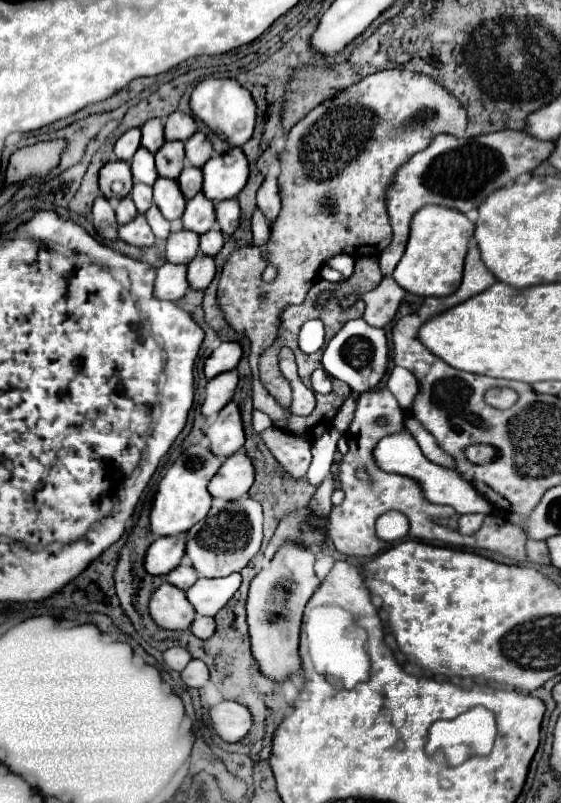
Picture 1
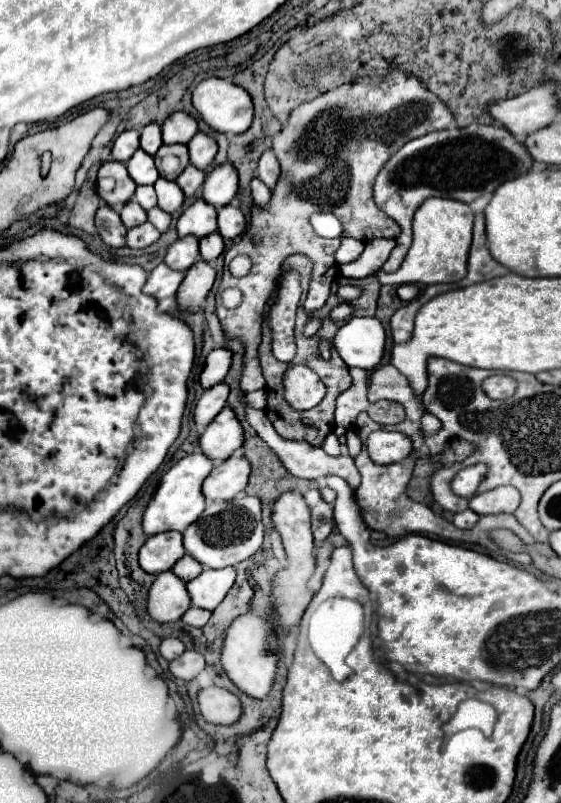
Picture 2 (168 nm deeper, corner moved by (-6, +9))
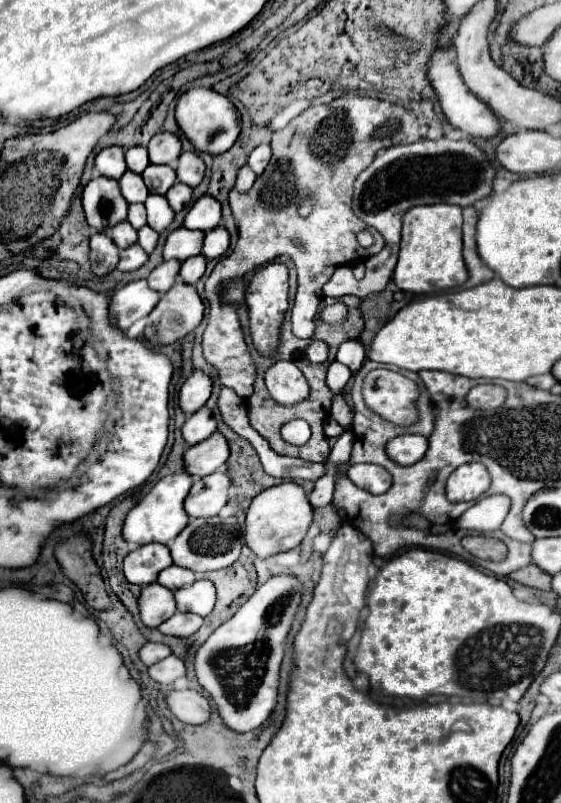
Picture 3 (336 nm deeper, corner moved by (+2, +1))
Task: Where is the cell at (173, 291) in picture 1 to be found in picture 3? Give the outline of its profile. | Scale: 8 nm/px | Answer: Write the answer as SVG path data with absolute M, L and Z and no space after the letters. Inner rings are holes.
M137 280L113 294L109 312L117 320L117 326L121 330L127 330L135 320L151 314L159 298L161 296L157 294L157 290L149 290L147 280Z

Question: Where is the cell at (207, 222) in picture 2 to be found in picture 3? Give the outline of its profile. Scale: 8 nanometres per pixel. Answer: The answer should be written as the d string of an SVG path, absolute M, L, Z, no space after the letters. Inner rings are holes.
M185 226L173 230L165 242L165 250L163 250L165 260L171 260L171 258L187 260L189 256L201 254L203 238L205 238L203 230L187 230Z

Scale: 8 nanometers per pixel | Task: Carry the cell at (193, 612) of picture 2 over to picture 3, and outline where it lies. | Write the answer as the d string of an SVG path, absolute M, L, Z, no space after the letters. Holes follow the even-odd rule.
M175 612L169 620L165 620L159 630L163 634L169 634L169 636L191 636L195 634L203 624L203 618L197 616L197 614L183 614L183 612Z

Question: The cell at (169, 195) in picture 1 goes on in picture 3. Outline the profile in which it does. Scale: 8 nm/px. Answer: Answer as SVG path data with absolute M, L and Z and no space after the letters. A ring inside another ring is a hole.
M149 194L149 198L145 200L145 208L147 208L147 224L157 232L165 230L175 216L167 198L161 194Z

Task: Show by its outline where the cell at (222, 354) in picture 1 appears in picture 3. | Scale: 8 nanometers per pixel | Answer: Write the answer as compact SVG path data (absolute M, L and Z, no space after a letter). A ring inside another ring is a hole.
M193 370L179 392L179 406L185 414L197 412L211 396L211 376L203 370Z

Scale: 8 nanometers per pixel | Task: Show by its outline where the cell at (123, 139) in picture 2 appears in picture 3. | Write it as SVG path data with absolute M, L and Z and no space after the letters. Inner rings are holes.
M109 146L109 148L101 150L97 154L97 158L95 158L95 166L103 176L119 180L121 174L127 170L127 166L125 166L125 150L121 146Z

